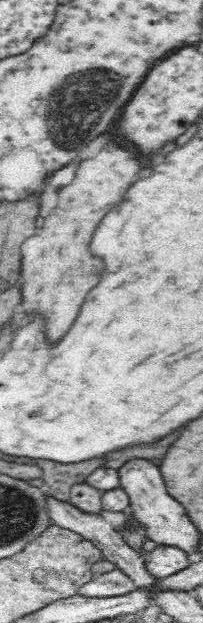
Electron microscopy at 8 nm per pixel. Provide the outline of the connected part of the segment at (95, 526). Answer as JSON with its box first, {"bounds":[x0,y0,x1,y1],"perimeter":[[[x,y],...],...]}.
{"bounds":[46,494,156,586],"perimeter":[[[46,494],[46,509],[48,510],[49,518],[54,525],[63,527],[64,529],[73,531],[81,535],[86,541],[94,544],[101,551],[104,559],[110,563],[114,563],[117,568],[120,568],[124,573],[130,576],[135,586],[150,586],[156,580],[155,577],[149,575],[146,571],[145,563],[142,555],[134,551],[123,539],[123,536],[118,530],[115,530],[111,523],[101,515],[88,515],[78,511],[70,502],[56,501]]]}

